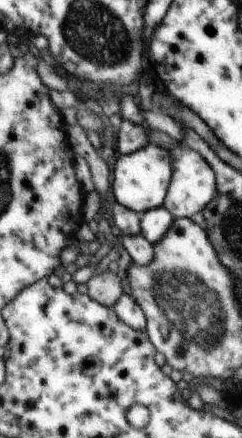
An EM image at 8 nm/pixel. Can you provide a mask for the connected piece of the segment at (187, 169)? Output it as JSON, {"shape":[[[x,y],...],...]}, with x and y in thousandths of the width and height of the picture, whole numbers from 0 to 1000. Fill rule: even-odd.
{"shape":[[[744,326],[736,336],[698,342],[711,368],[711,406],[678,447],[674,470],[723,500],[760,500],[831,484],[893,447],[893,404],[860,368],[781,333]]]}

